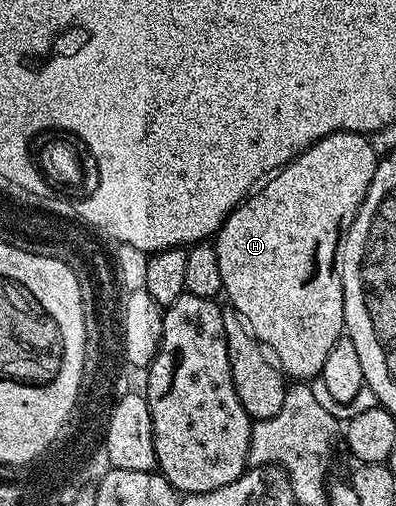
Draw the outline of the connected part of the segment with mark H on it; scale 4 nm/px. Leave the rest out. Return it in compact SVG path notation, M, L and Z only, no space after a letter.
M332 133L327 135L316 141L309 149L303 150L295 160L287 162L282 169L278 169L256 191L250 192L240 205L236 205L229 212L227 219L215 234L215 244L219 255L219 275L223 275L223 293L226 298L229 296L228 304L244 320L249 327L249 332L265 346L266 350L275 358L276 364L290 378L316 378L321 372L327 355L331 352L331 347L335 347L335 343L345 333L345 304L343 303L343 283L341 282L341 270L339 268L339 250L345 234L349 232L354 219L357 218L359 207L371 187L371 179L375 179L378 160L379 155L371 147L368 136L364 133Z

